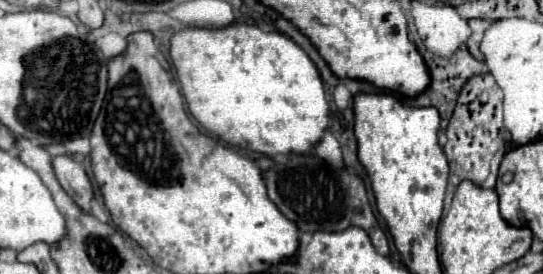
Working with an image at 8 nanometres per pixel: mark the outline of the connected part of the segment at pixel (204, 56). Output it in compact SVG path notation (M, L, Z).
M236 22L232 26L226 26L226 28L184 28L180 32L176 32L172 38L170 38L170 60L178 72L178 80L182 84L182 94L186 98L186 104L188 104L188 110L190 114L212 134L220 136L224 142L228 144L234 144L234 146L240 146L240 148L246 148L246 150L252 150L252 152L260 152L260 154L266 154L266 156L276 156L276 154L290 154L290 152L296 152L296 154L306 154L310 152L310 148L320 142L324 130L328 128L328 122L330 122L330 106L328 106L328 100L326 100L326 92L324 92L324 82L320 78L320 72L318 68L314 66L314 62L308 58L308 54L294 42L290 40L288 36L284 34L278 34L278 32L264 32L260 30L258 26L250 26L250 24L242 24L242 22Z

